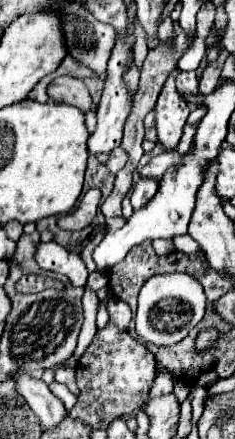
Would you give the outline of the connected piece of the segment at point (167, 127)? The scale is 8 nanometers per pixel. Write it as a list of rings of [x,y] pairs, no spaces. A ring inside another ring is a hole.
[[[178,69],[170,73],[168,81],[162,87],[162,93],[158,97],[156,103],[156,135],[158,135],[158,143],[162,143],[162,147],[166,151],[174,151],[180,137],[182,137],[182,129],[186,125],[186,119],[190,115],[190,107],[188,103],[178,95],[176,87],[174,87],[174,77],[178,75]]]

